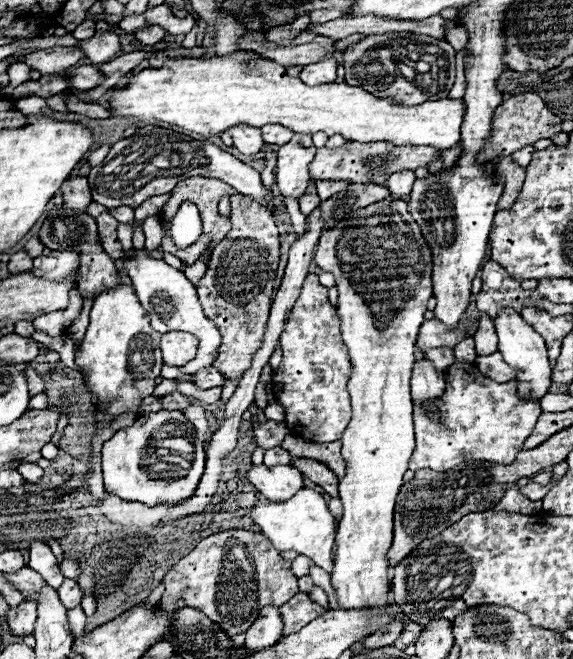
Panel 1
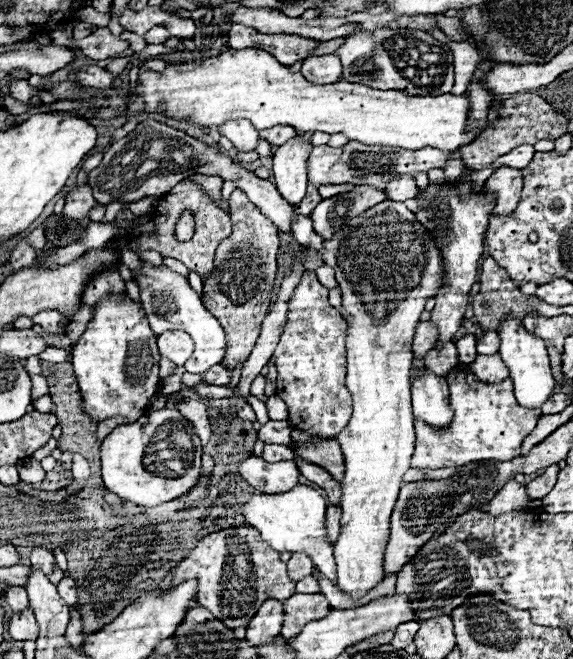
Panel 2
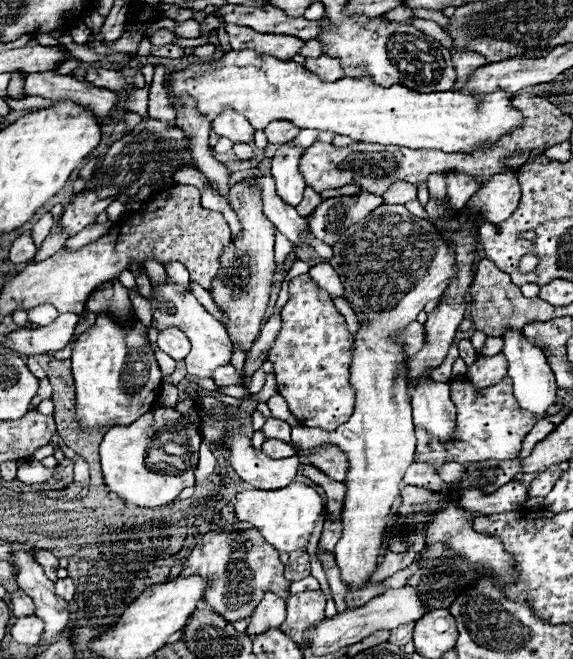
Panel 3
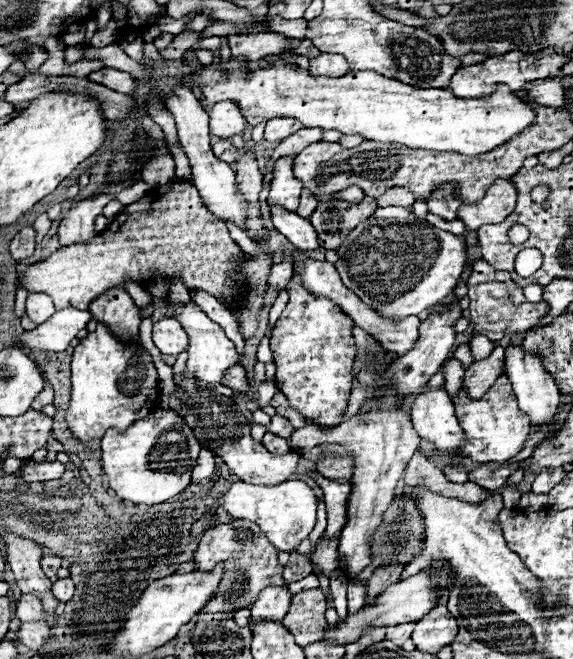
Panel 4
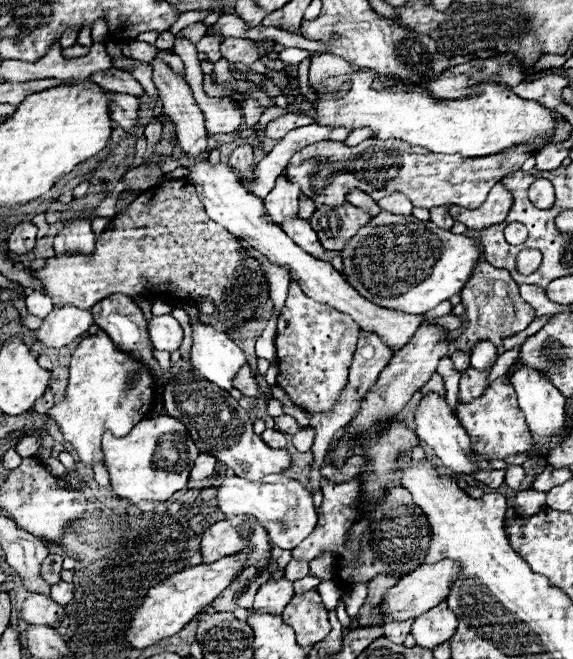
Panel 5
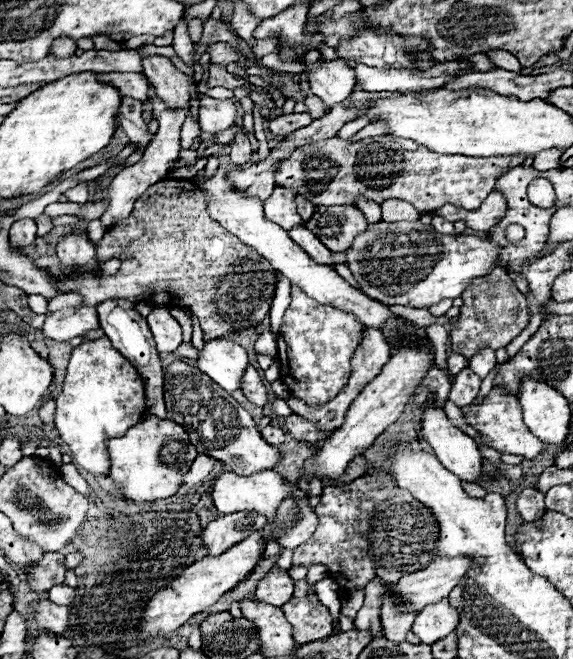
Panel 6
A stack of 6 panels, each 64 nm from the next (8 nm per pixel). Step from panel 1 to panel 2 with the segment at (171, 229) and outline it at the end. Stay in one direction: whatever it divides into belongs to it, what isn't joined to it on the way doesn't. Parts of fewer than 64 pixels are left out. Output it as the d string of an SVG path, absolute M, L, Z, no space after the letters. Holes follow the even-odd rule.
M186 210L180 216L180 220L176 222L176 238L180 242L188 242L192 238L192 234L194 234L194 216L192 216L192 212Z

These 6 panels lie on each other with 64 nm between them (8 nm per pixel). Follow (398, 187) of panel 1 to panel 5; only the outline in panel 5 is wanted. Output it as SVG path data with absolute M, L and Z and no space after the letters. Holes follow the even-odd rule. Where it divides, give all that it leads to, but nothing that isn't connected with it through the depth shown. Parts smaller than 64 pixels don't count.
M394 192L390 196L384 196L382 200L376 202L380 208L386 208L390 212L400 212L400 214L412 214L412 202L408 200L406 194Z

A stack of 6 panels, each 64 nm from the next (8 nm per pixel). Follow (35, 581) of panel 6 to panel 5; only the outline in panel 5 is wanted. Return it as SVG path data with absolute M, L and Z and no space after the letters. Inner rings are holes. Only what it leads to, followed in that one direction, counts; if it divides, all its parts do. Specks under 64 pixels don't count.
M48 554L46 560L42 562L42 578L50 584L58 584L60 582L60 568L62 568L62 556Z

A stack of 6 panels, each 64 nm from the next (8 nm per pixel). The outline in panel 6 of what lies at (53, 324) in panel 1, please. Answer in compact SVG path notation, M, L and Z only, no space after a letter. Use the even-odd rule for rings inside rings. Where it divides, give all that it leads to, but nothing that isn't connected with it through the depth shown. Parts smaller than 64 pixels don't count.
M30 294L28 296L28 306L36 314L46 314L48 312L48 298L39 294Z

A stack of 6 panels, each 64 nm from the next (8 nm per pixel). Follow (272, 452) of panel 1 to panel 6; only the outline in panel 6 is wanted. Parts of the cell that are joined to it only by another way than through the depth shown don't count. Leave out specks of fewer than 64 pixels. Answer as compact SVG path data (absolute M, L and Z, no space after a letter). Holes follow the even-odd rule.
M266 426L266 428L262 430L262 436L264 436L264 440L266 440L268 444L272 444L272 446L280 446L280 444L284 442L284 432L282 432L280 428L274 428L274 426Z

